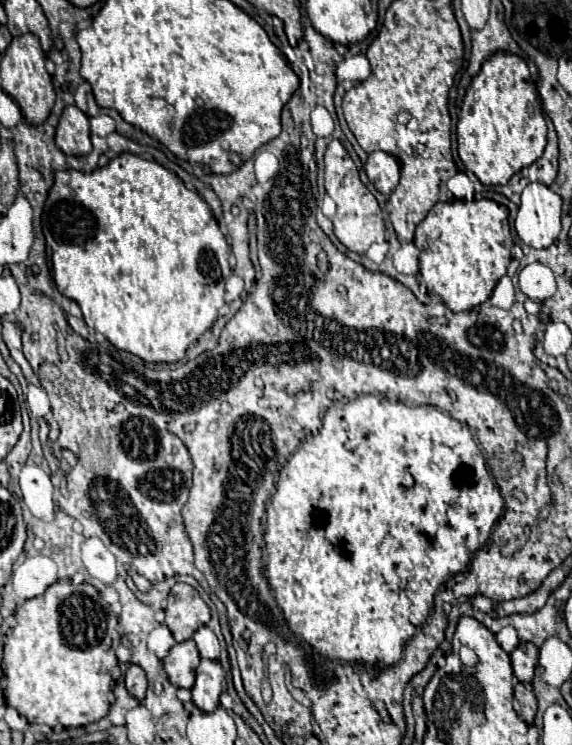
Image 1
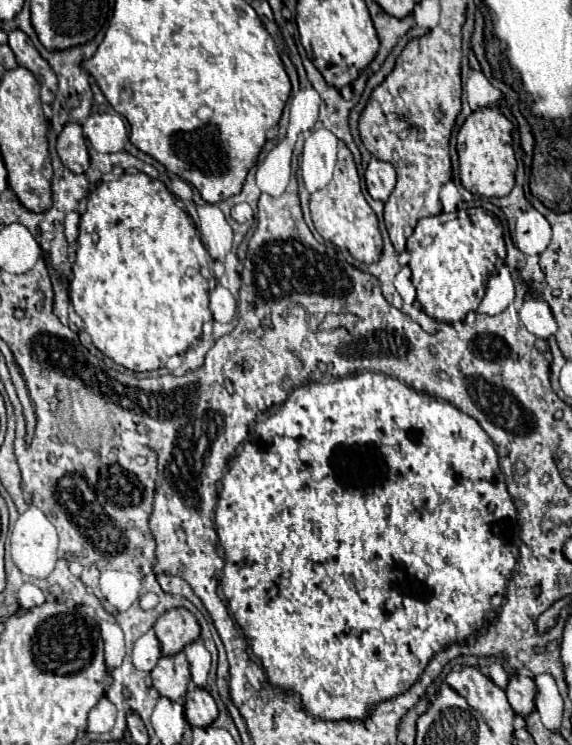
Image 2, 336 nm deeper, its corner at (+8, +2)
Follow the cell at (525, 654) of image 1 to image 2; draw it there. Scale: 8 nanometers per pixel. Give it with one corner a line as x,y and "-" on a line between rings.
522,674
512,676
508,682
508,688
506,688
506,696
508,696
512,710
518,716
526,718
534,710
534,696
536,696
534,680
528,676
522,676

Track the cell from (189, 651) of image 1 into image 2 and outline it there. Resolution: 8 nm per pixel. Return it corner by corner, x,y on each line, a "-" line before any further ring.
184,652
174,656
162,656
156,668
150,672
152,686
158,690
160,696
170,698
174,702
186,702
186,690
190,684
190,666

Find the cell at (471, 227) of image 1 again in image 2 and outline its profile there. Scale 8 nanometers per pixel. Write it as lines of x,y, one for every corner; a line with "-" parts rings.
468,208
458,212
442,212
438,216
422,218
418,220
418,226
414,228
414,234
406,242
406,250
410,254
410,270
412,270
412,284
416,288
416,298
420,300
424,312
440,322
452,324
458,320
464,320
468,312
476,312
478,304
482,302
486,284
498,268
504,266
506,260
506,246
502,238
502,224
496,220
496,216
482,208

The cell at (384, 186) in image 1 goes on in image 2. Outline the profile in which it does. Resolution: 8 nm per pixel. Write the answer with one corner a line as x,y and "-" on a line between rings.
378,158
370,160
364,178
366,178
366,188
368,188
370,196
380,202
386,202
396,186
394,166
390,162
384,162

